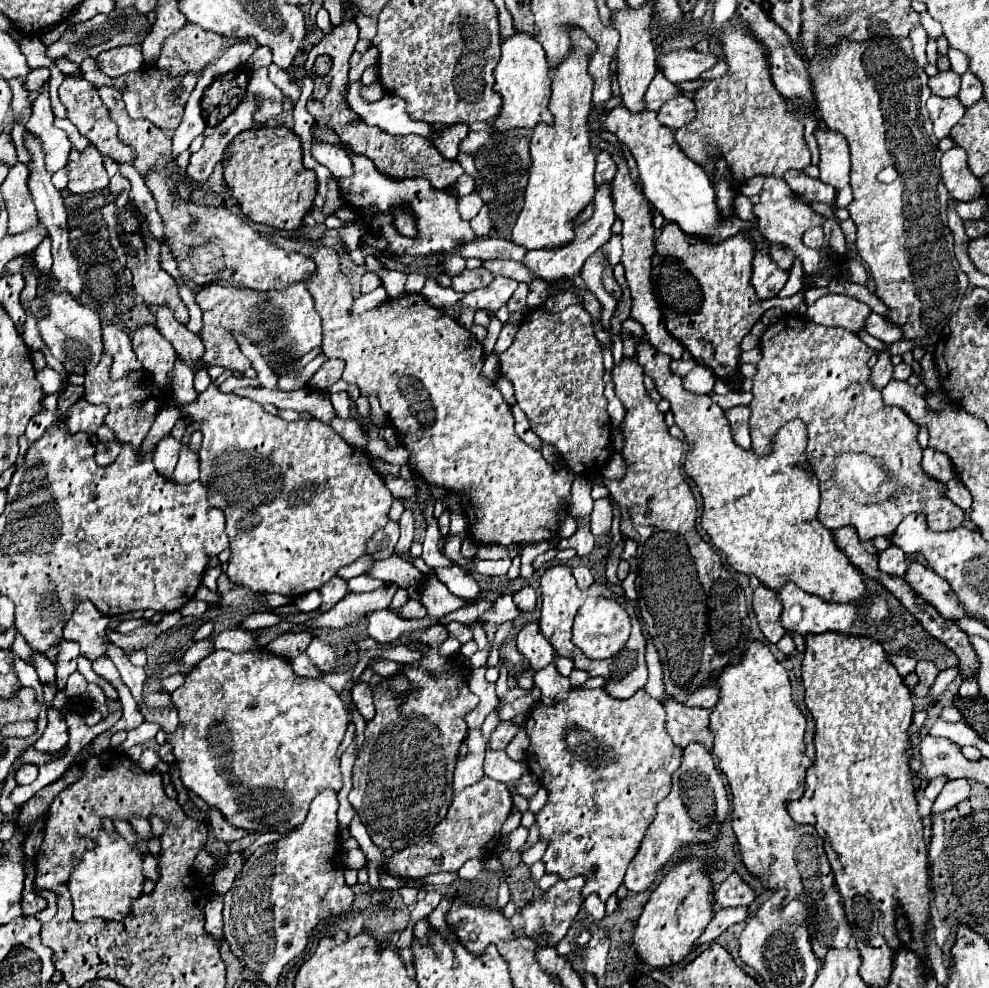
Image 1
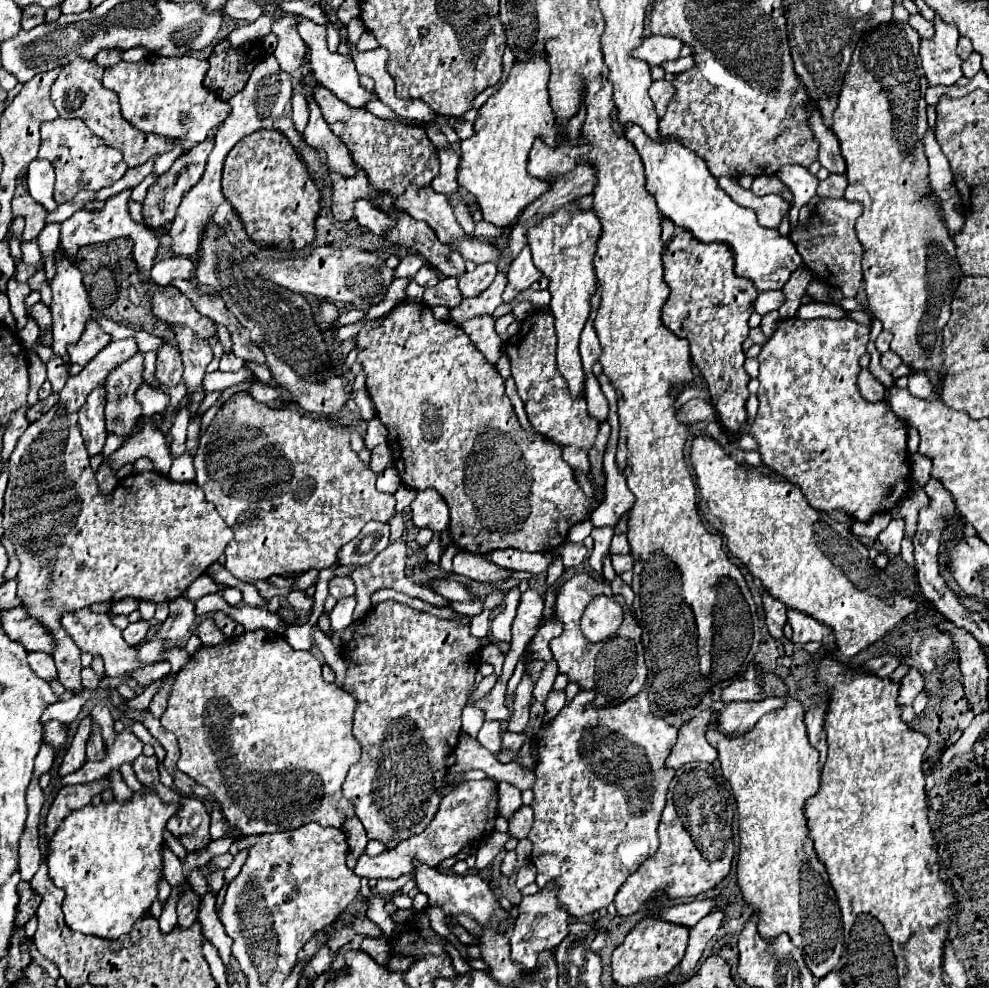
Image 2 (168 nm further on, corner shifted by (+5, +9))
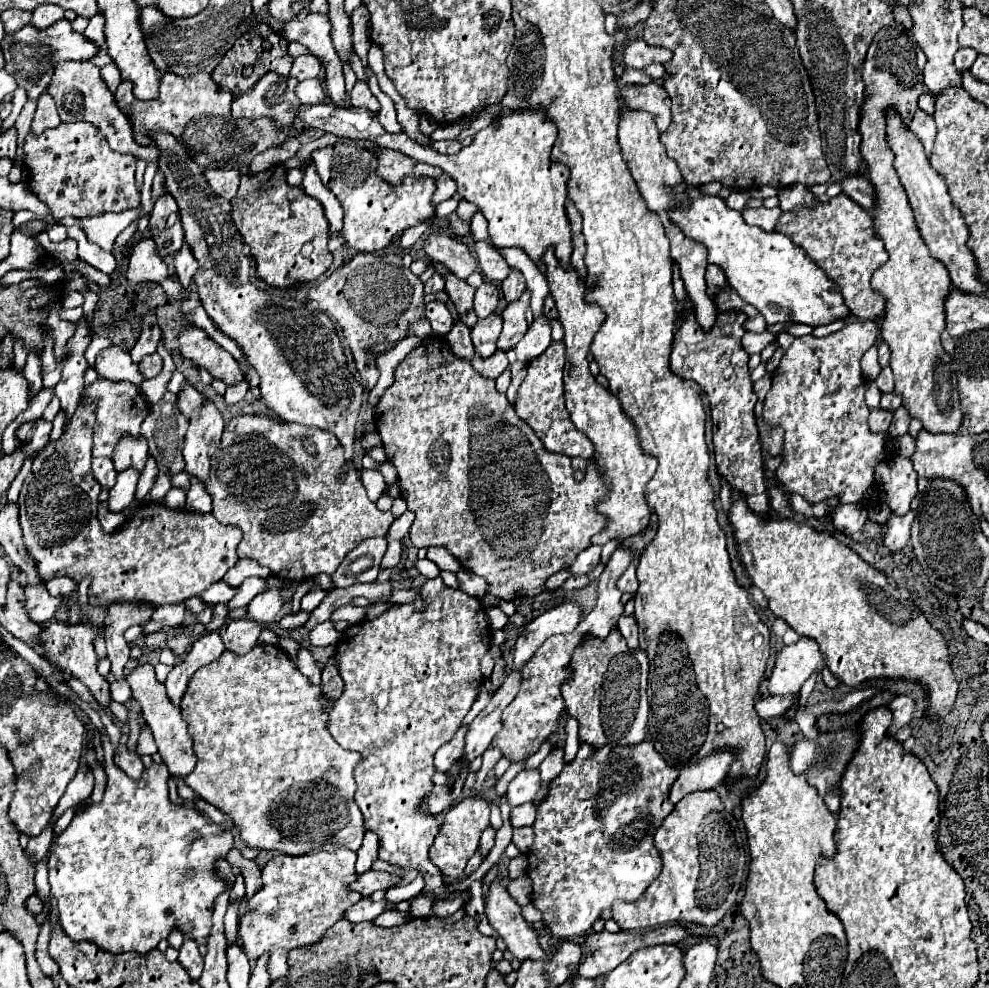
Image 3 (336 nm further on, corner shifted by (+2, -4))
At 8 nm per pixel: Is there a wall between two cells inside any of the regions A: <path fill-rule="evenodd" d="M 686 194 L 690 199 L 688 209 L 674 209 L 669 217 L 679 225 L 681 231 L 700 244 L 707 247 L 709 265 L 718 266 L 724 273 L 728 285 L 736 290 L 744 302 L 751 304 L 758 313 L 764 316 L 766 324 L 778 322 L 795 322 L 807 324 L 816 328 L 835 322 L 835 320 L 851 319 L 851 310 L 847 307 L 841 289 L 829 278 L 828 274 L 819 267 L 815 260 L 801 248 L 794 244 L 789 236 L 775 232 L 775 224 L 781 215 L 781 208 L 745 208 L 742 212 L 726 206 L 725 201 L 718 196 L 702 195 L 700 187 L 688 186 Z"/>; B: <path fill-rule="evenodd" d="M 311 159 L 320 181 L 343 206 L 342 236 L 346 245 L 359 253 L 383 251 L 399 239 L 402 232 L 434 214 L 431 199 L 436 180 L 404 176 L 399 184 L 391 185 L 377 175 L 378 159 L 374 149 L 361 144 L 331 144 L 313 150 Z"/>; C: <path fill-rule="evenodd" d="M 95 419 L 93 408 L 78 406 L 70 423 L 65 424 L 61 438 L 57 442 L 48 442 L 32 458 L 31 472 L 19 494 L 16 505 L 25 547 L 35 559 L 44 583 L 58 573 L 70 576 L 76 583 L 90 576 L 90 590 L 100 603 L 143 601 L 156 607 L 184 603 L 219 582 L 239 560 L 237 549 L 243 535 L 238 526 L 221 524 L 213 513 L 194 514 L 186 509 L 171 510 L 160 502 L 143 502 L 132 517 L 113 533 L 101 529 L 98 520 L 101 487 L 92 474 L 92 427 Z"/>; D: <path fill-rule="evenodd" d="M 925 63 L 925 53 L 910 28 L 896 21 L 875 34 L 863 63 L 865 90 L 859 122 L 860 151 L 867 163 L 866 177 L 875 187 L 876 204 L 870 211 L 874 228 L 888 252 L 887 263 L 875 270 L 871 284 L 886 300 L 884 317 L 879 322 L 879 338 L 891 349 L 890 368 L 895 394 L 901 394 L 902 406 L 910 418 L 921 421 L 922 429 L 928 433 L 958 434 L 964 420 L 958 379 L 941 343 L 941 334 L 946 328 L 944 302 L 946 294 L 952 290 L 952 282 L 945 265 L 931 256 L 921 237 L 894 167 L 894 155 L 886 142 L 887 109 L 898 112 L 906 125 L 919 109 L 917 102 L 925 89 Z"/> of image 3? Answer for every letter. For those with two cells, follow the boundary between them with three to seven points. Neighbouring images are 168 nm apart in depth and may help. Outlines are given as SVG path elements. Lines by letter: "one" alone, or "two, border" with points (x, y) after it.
A: two, border (742, 212), (742, 218), (749, 225), (773, 231)
B: one
C: one
D: one

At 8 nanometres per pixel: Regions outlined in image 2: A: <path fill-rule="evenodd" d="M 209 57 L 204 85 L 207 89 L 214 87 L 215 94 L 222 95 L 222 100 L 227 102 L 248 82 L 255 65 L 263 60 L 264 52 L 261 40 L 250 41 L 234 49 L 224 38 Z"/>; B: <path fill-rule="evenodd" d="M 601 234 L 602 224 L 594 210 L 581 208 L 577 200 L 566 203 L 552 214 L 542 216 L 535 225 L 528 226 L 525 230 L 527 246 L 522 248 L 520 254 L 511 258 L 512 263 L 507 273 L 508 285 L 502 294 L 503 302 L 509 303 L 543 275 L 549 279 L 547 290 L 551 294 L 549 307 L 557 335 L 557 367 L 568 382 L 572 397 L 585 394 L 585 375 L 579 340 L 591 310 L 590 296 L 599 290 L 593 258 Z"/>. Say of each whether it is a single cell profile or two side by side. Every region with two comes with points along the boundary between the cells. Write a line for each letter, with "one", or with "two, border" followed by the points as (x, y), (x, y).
A: one
B: two, border (528, 246), (529, 257), (543, 274)

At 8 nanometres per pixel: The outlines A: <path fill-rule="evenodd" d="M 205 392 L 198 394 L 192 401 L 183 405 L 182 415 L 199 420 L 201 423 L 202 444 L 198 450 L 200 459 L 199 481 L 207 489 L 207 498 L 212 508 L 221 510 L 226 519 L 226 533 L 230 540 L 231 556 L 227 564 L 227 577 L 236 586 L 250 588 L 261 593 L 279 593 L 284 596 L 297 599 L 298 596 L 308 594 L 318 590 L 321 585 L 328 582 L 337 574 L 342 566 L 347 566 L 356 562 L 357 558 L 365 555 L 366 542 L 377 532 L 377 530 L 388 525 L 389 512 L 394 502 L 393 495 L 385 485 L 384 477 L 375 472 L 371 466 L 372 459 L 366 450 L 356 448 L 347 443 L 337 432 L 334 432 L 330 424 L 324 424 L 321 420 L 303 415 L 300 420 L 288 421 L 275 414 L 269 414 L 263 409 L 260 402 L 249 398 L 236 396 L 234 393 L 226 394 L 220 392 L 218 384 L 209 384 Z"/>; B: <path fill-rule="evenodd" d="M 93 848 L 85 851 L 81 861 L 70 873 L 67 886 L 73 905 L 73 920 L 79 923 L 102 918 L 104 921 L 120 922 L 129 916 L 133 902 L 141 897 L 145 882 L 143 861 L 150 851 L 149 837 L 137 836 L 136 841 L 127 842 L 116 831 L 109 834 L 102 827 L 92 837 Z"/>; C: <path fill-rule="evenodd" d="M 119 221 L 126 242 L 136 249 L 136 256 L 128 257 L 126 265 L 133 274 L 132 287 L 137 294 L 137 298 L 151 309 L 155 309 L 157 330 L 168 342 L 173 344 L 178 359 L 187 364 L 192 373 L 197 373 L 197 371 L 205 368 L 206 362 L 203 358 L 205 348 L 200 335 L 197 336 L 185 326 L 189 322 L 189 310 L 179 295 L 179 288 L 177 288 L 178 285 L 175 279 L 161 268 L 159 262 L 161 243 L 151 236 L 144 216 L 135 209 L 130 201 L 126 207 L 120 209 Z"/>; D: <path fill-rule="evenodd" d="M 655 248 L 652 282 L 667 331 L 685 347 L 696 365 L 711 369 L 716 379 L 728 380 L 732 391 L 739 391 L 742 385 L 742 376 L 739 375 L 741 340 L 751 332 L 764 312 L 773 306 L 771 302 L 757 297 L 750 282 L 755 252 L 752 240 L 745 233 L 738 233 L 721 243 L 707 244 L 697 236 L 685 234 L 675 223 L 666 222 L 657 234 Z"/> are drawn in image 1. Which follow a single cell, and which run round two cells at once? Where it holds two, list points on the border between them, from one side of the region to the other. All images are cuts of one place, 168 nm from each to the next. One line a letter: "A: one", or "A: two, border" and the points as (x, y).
A: one
B: one
C: two, border (154, 308), (161, 305), (167, 306), (171, 310), (172, 315), (179, 322), (185, 324)
D: one

